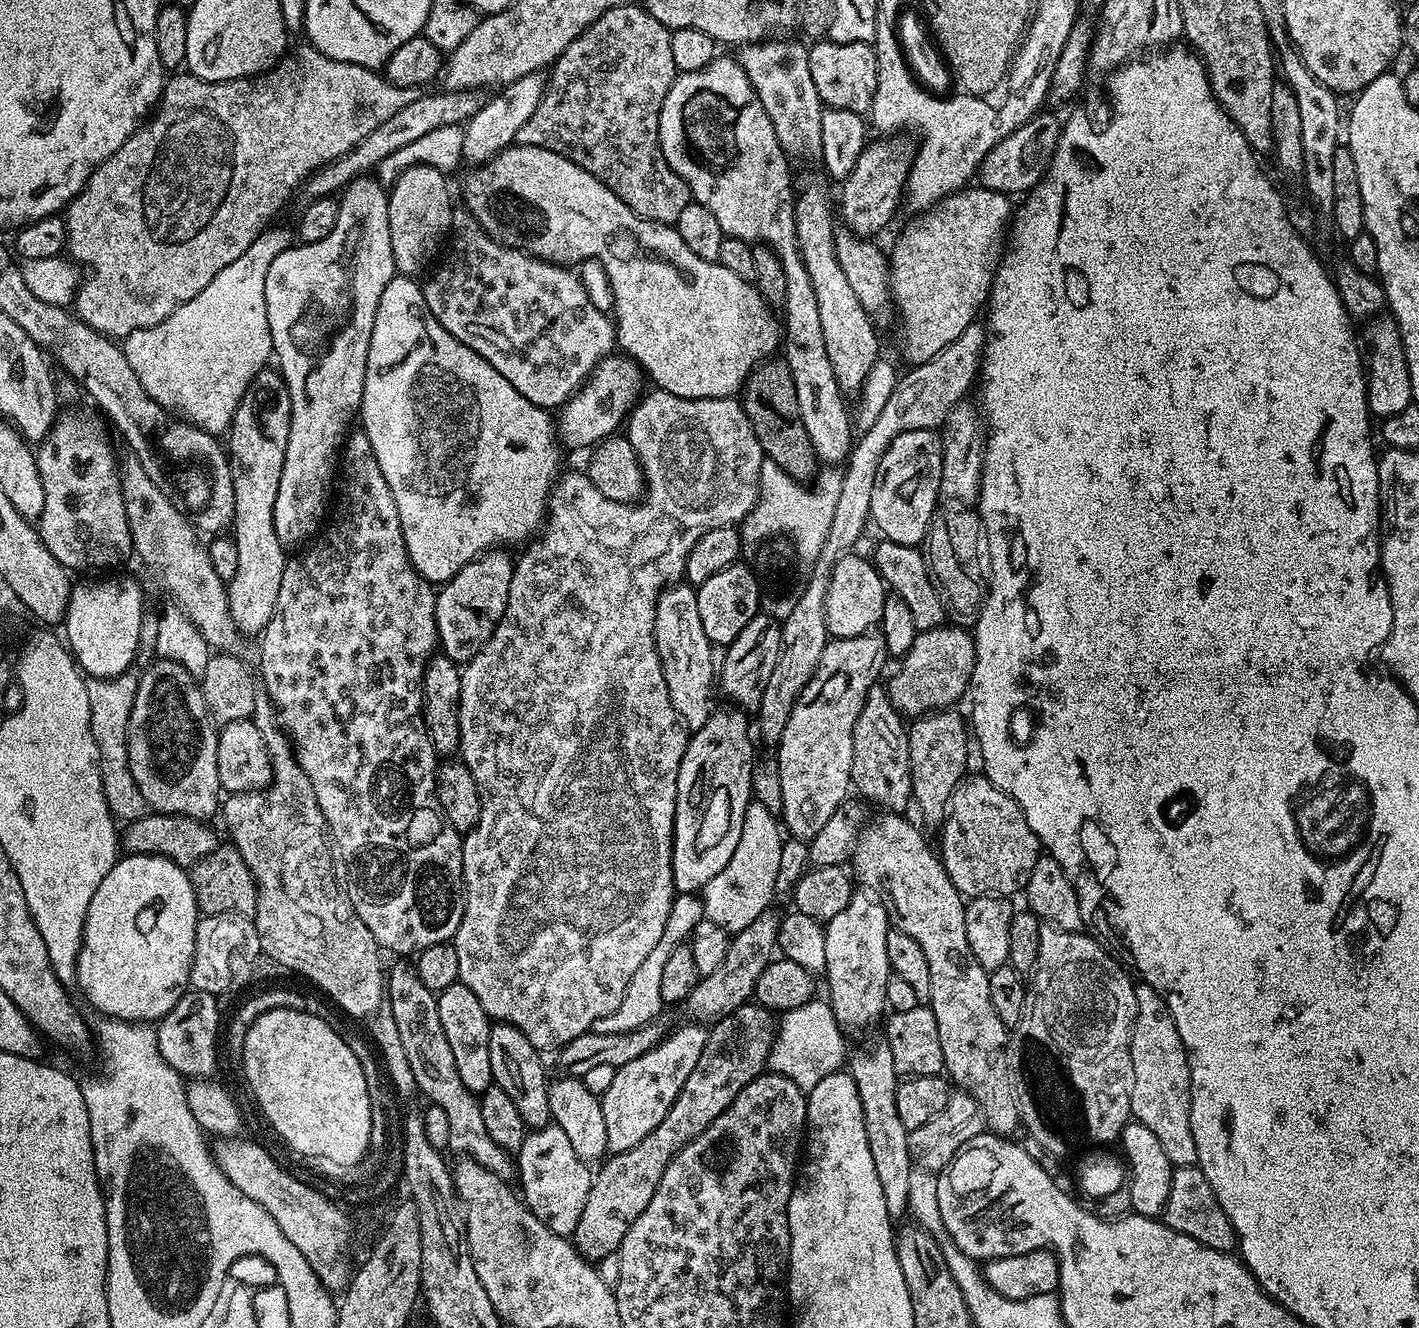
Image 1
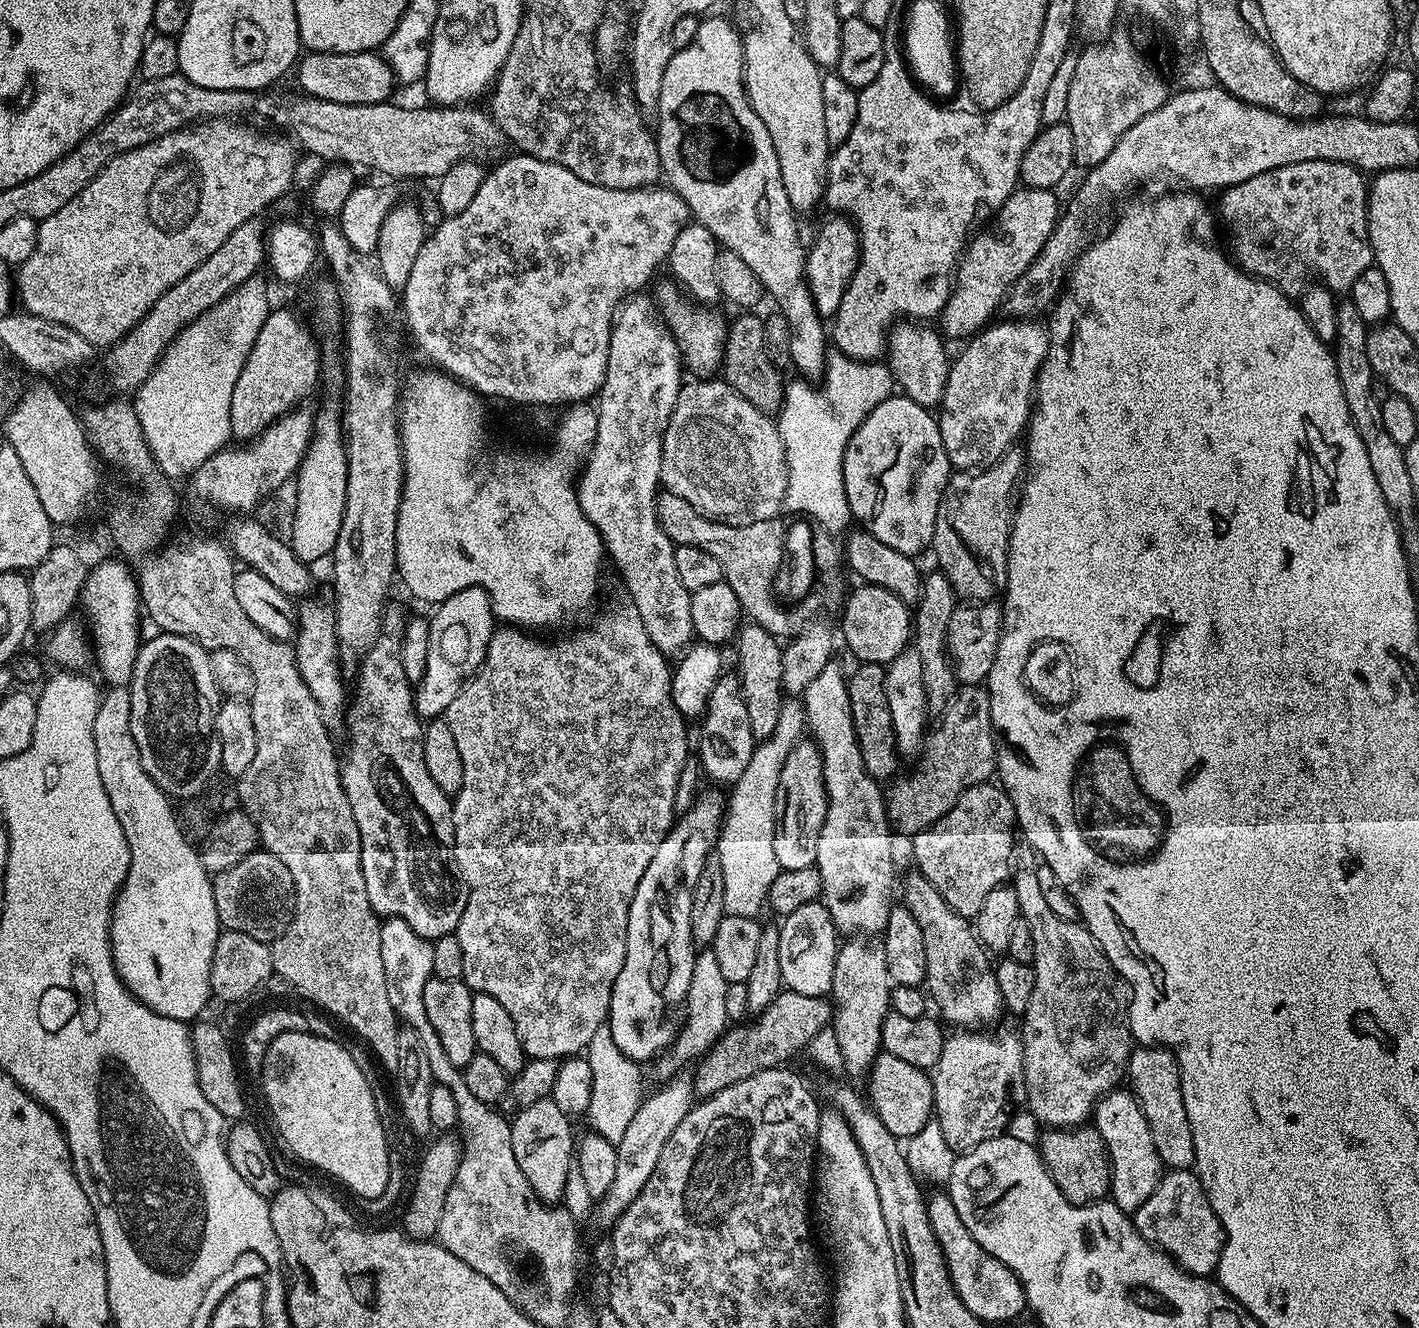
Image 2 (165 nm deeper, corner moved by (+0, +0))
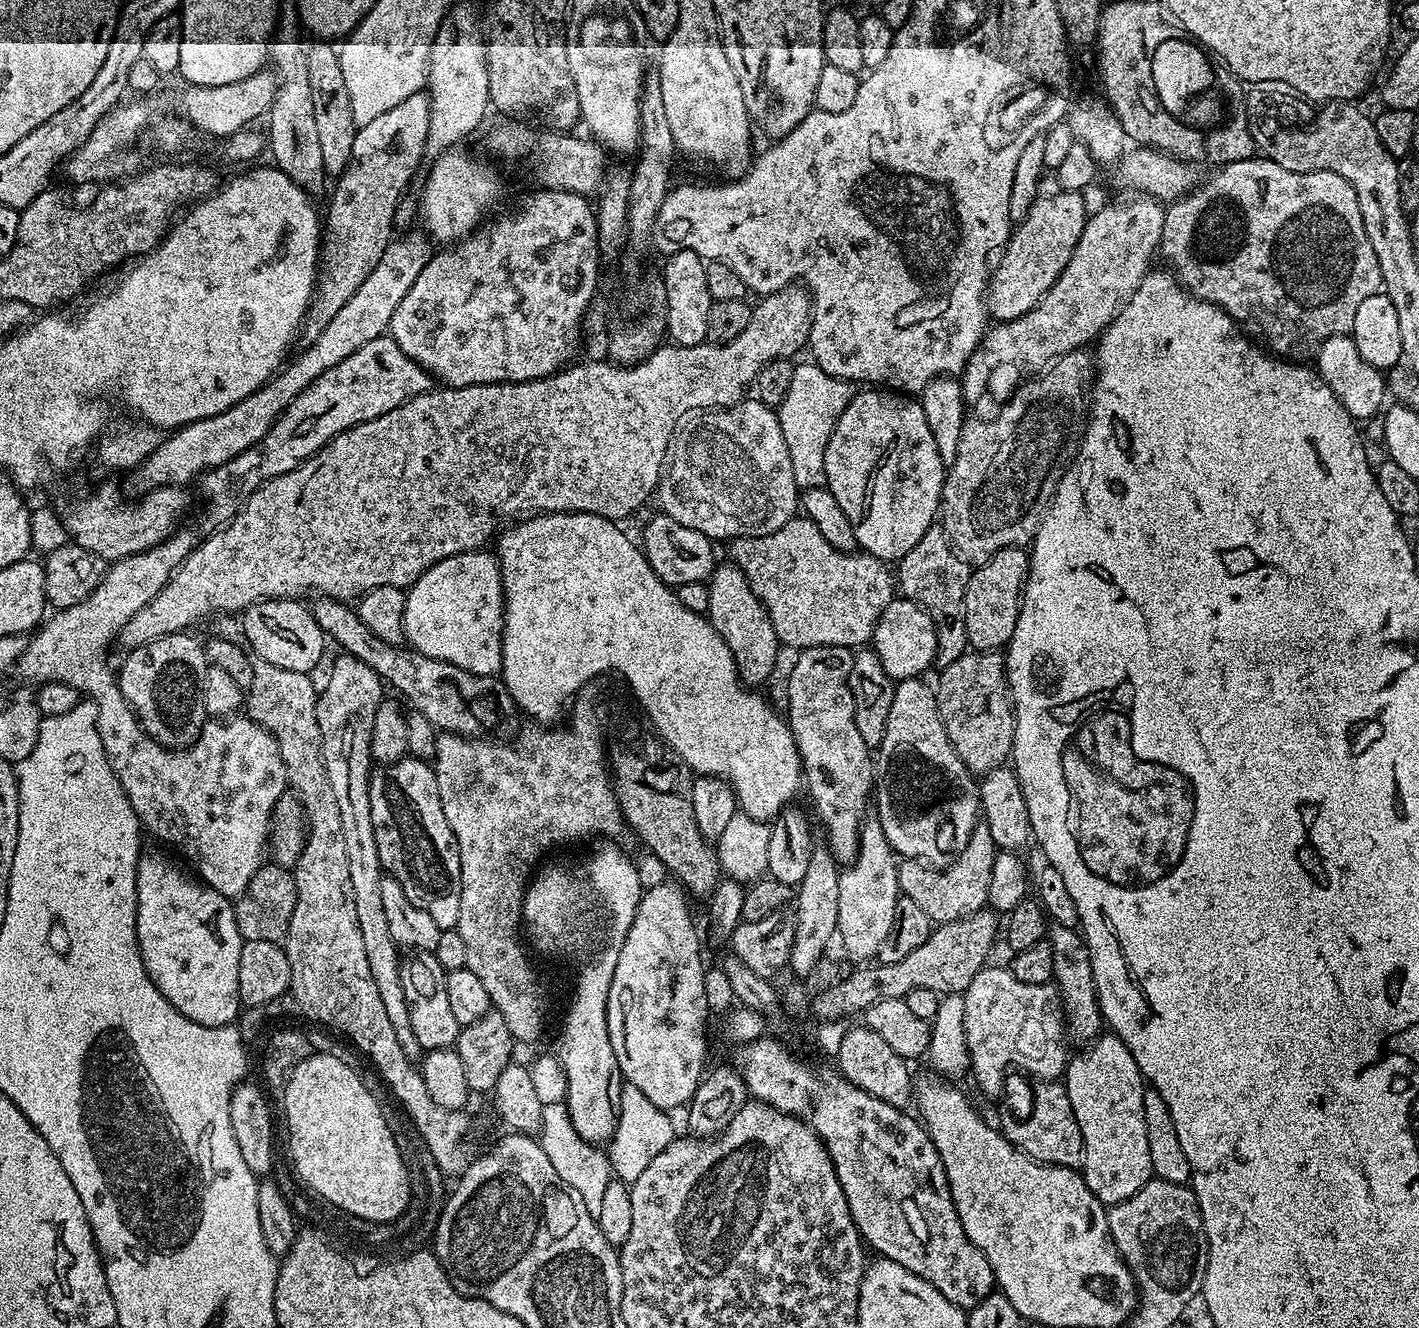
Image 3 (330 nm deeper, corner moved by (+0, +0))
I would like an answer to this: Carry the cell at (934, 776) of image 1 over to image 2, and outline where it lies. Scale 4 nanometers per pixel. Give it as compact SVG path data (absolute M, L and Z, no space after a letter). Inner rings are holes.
M933 570L932 573L925 575L920 582L920 597L914 605L914 650L918 658L922 658L922 684L926 686L926 700L929 709L943 710L958 691L958 681L956 670L952 667L952 658L948 655L948 631L950 630L950 614L958 607L958 597L950 578L946 578L943 572Z

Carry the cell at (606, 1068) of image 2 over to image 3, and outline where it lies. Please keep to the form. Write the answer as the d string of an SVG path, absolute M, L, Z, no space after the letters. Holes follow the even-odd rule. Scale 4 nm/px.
M625 1083L620 1090L620 1105L616 1111L616 1132L606 1145L606 1155L611 1164L611 1175L615 1179L624 1181L627 1185L632 1185L634 1181L670 1146L672 1140L677 1139L678 1132L672 1125L672 1120L665 1109L654 1106L638 1086Z

